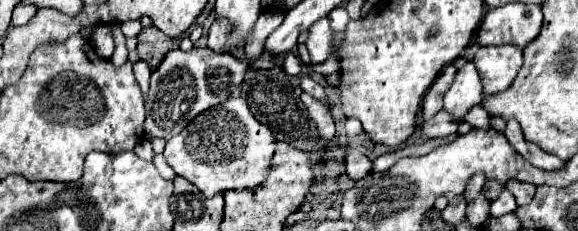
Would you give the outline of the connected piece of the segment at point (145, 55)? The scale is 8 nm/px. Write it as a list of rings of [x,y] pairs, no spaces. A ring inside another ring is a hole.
[[[149,27],[149,29],[143,29],[139,35],[137,53],[151,67],[151,71],[155,71],[161,65],[163,57],[171,49],[177,49],[175,43],[177,43],[177,39],[165,37],[165,33],[161,33],[157,27]]]

